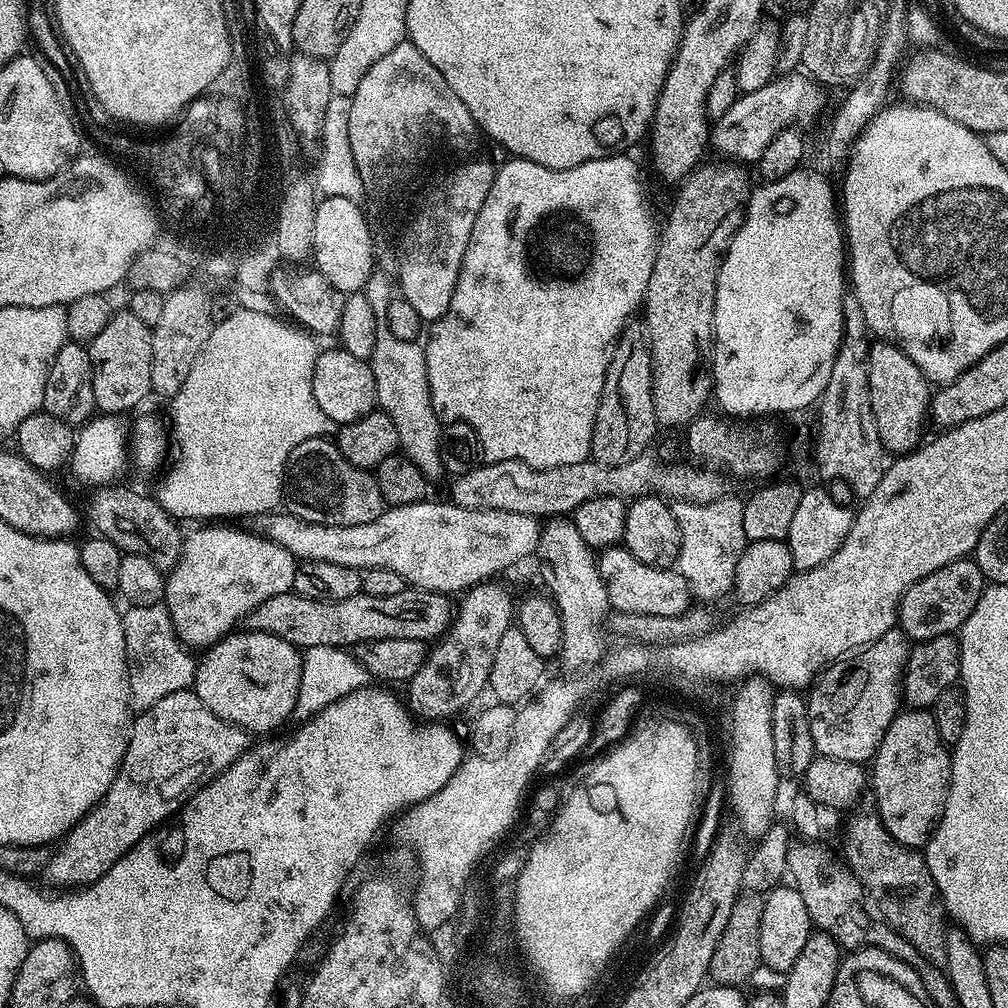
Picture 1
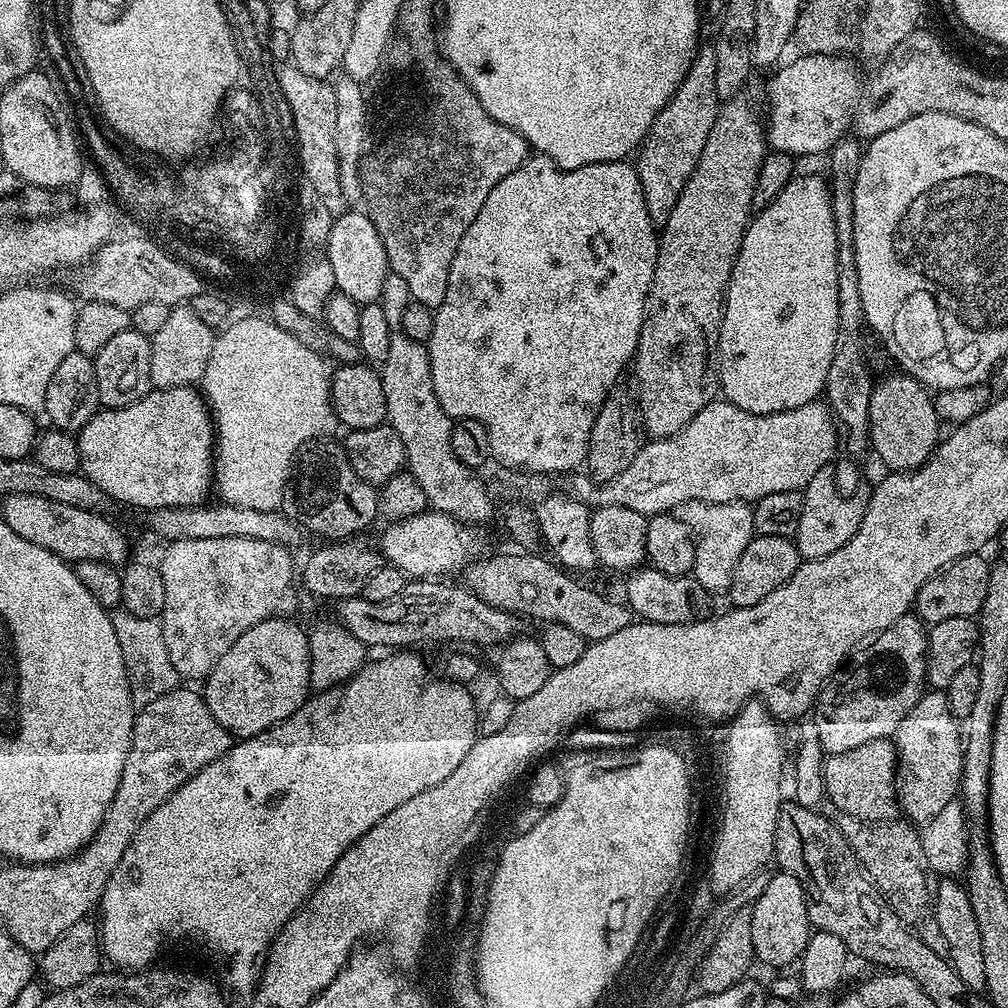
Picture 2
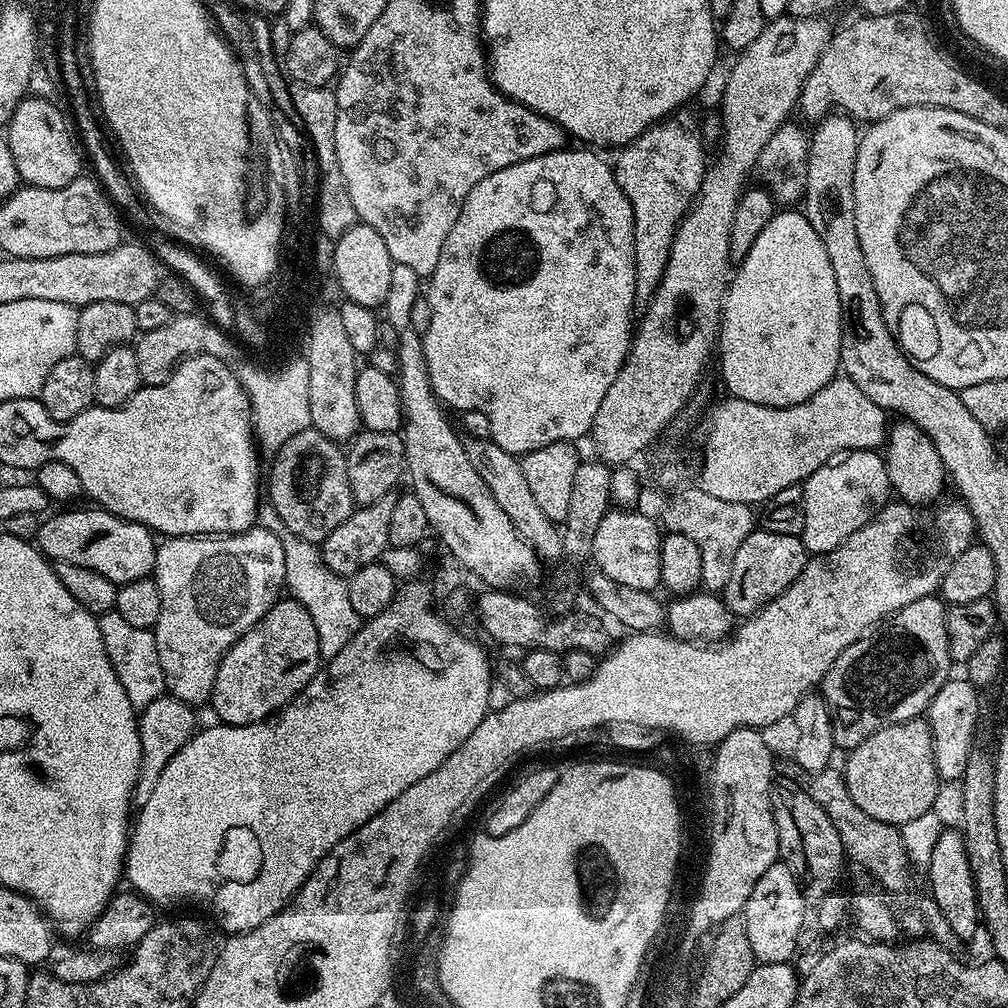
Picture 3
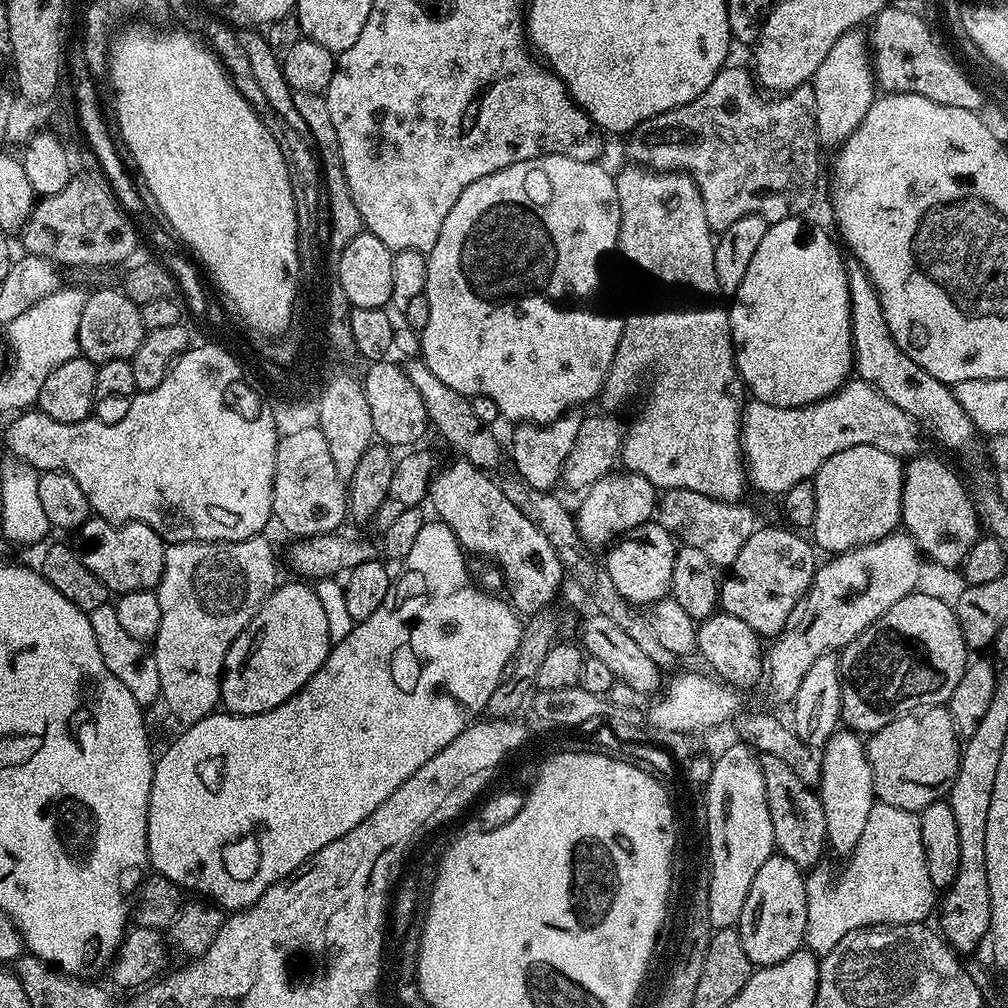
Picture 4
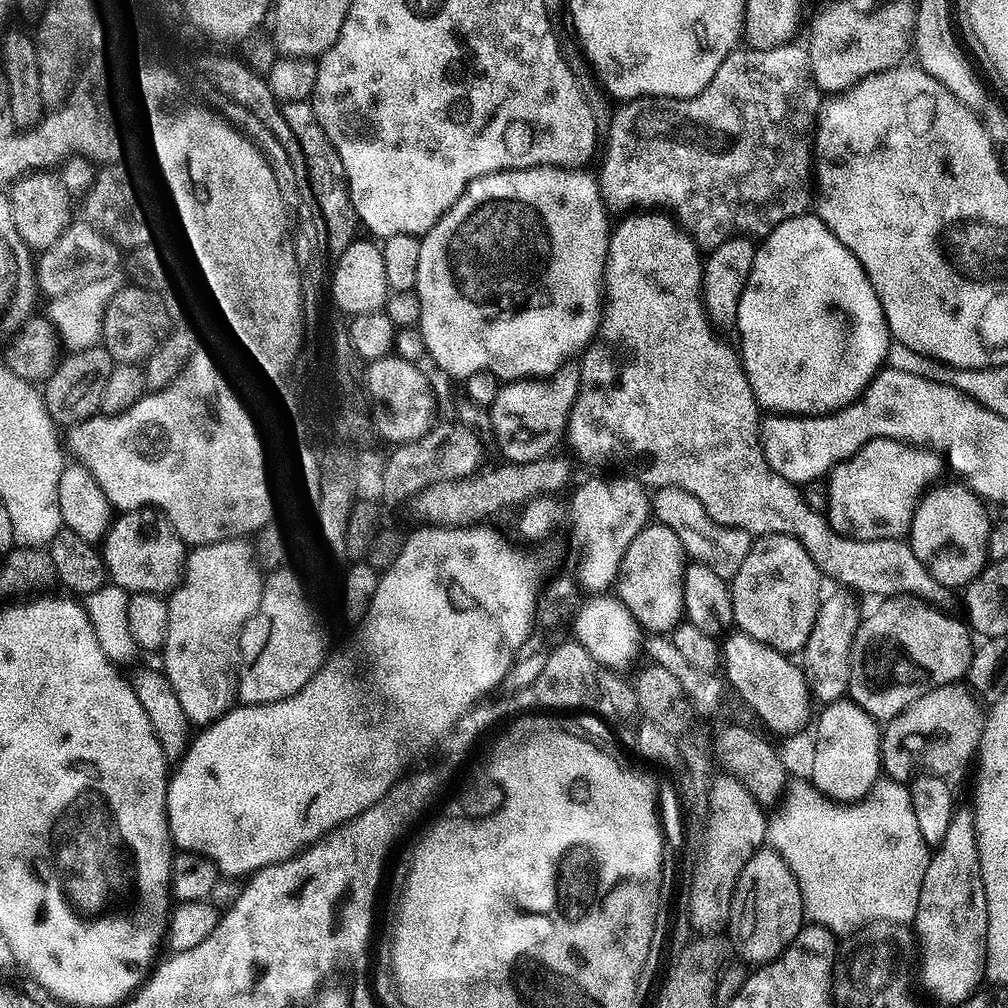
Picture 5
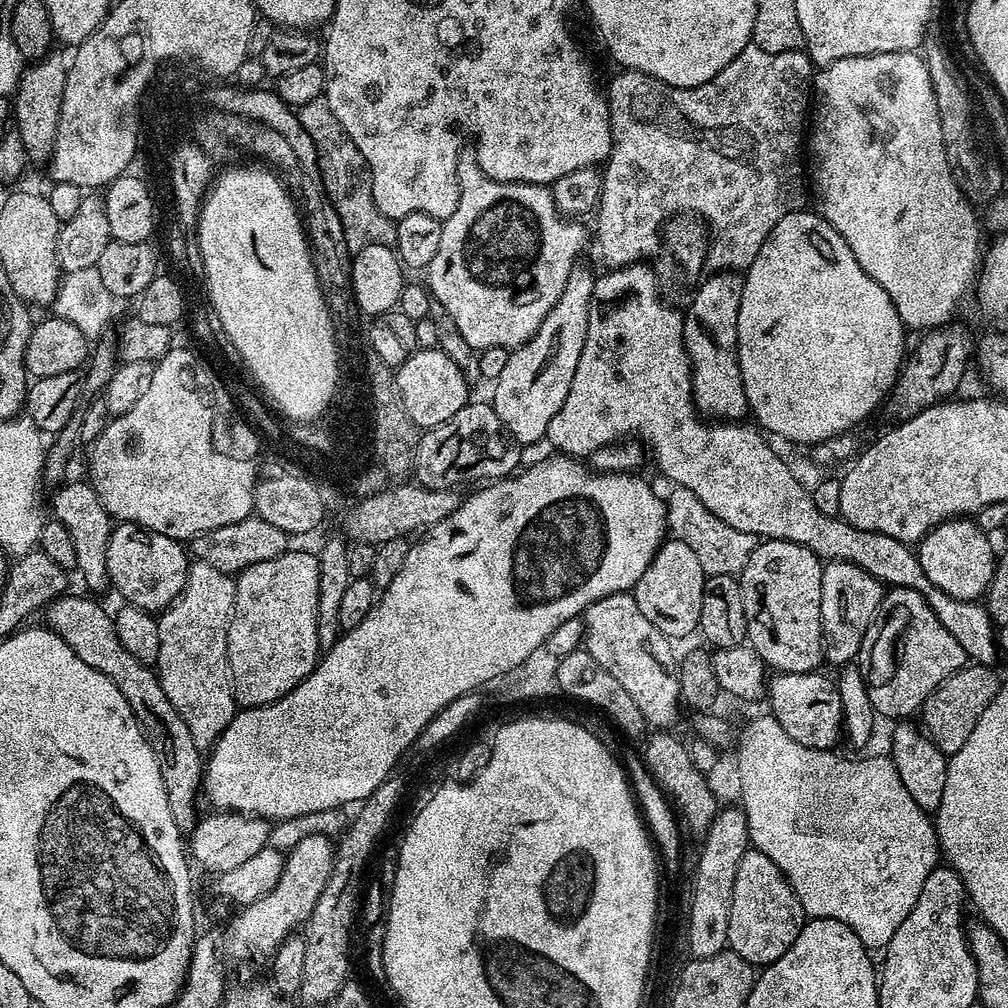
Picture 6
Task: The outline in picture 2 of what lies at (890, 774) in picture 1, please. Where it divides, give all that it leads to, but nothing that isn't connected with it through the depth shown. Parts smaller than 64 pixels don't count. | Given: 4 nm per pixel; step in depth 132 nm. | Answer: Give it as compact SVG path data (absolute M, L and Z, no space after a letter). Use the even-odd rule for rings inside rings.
M928 690L912 707L910 714L898 722L894 733L898 753L896 783L898 808L913 825L923 826L946 810L957 799L962 774L962 737L960 724L953 719L947 695L940 690Z

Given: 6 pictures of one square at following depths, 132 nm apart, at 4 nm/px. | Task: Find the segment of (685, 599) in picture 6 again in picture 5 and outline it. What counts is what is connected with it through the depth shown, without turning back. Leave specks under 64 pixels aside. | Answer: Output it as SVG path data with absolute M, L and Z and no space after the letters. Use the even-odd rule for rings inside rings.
M649 522L626 547L614 583L615 595L648 634L668 634L685 619L684 569L686 553L670 526Z

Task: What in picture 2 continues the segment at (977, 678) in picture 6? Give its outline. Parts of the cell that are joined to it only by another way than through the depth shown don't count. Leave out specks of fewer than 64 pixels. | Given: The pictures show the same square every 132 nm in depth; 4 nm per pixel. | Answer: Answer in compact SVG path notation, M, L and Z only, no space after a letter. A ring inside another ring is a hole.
M891 739L866 742L866 746L854 746L842 754L828 756L823 761L824 794L827 803L832 803L845 817L865 822L892 822L898 816L898 785L896 783L896 762L898 753Z

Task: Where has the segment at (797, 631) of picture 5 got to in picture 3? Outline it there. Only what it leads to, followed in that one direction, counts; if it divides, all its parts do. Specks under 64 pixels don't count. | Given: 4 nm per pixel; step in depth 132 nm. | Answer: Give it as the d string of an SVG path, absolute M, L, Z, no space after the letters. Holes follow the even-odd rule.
M753 530L746 542L738 546L738 554L734 554L734 570L730 570L730 582L726 582L722 593L724 604L732 611L733 617L751 616L781 596L795 582L798 574L802 574L809 559L810 553L801 537Z

